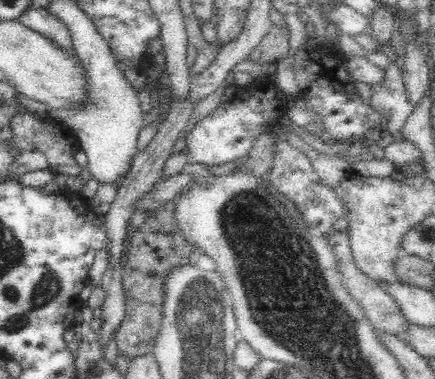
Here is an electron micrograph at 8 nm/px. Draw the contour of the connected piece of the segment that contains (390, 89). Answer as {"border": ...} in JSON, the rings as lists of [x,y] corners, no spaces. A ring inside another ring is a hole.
{"border":[[[388,60],[383,67],[384,83],[372,87],[372,106],[382,118],[382,132],[392,138],[392,143],[408,143],[404,135],[407,119],[415,111],[415,104],[408,98],[403,72],[394,61]]]}

